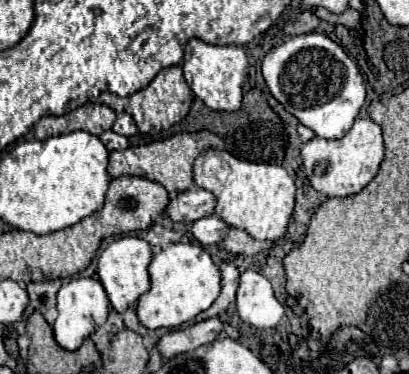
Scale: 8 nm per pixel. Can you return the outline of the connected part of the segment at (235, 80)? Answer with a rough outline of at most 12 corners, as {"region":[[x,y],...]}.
{"region":[[199,38],[183,76],[211,110],[241,108],[247,54]]}

